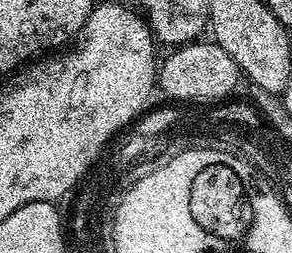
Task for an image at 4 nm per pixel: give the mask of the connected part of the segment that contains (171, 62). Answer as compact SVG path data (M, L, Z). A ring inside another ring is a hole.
M196 39L190 45L181 45L170 50L167 58L162 58L157 69L157 85L179 103L223 103L235 93L239 85L241 68L229 57L229 52L211 39ZM223 89L223 93L215 93Z

